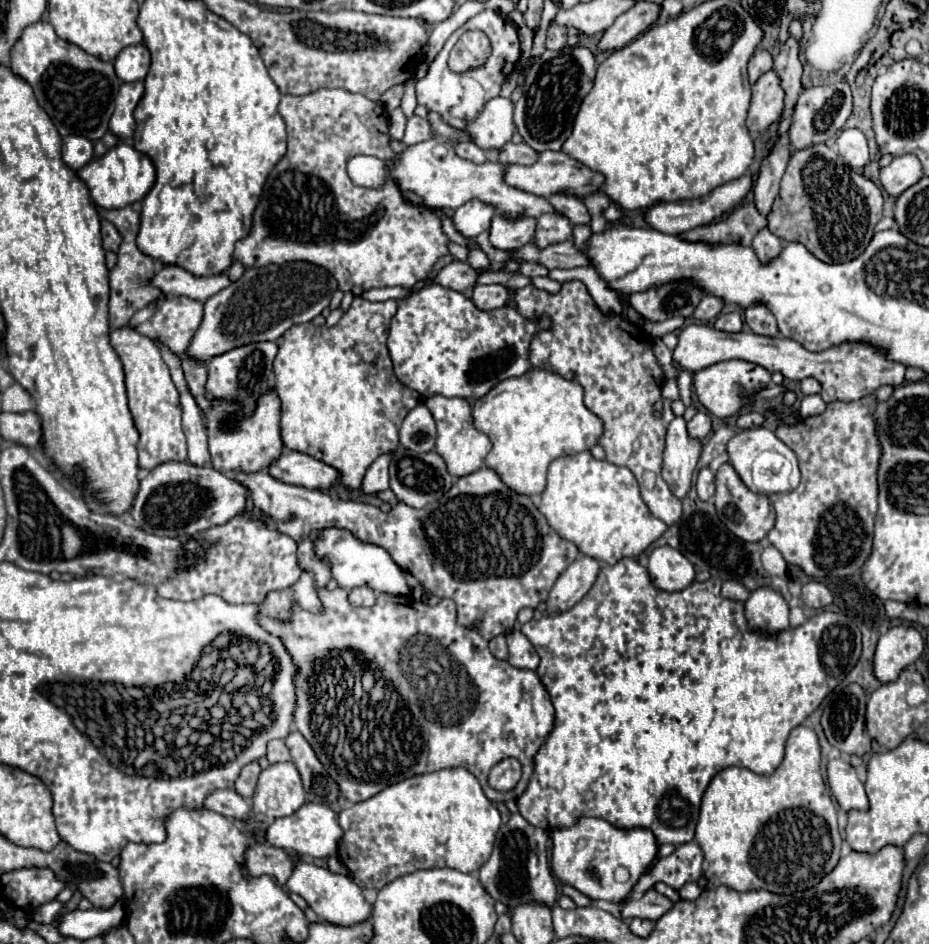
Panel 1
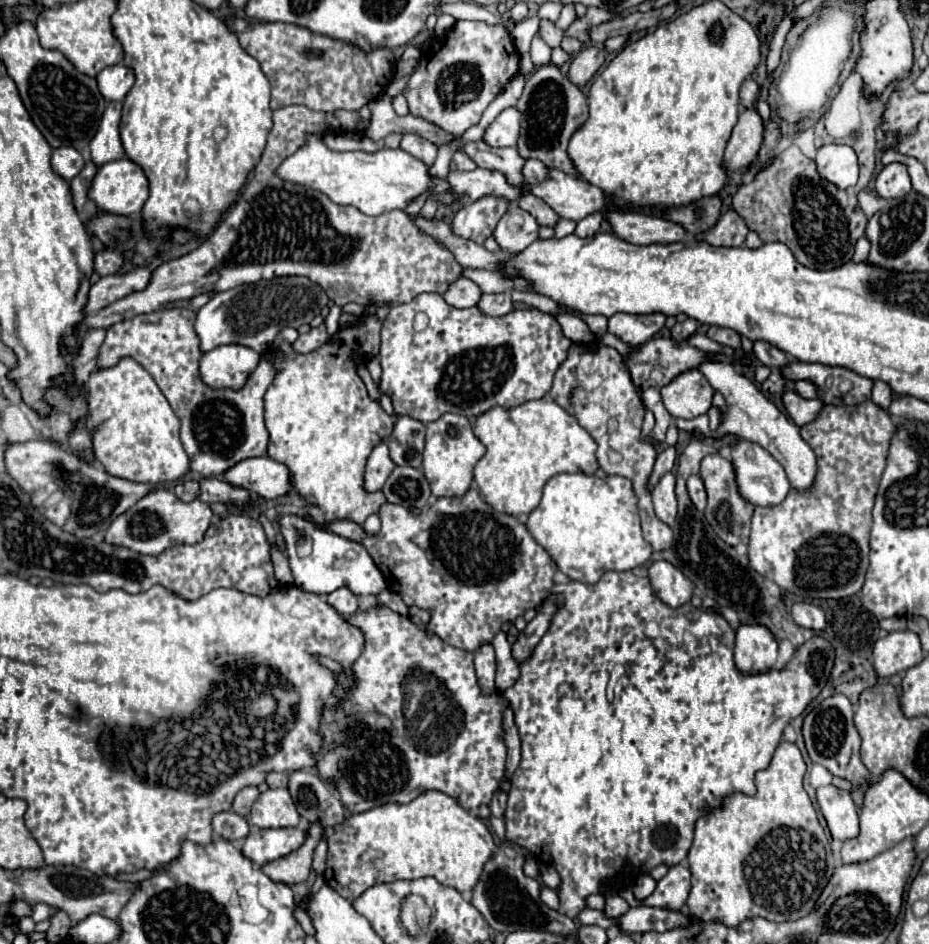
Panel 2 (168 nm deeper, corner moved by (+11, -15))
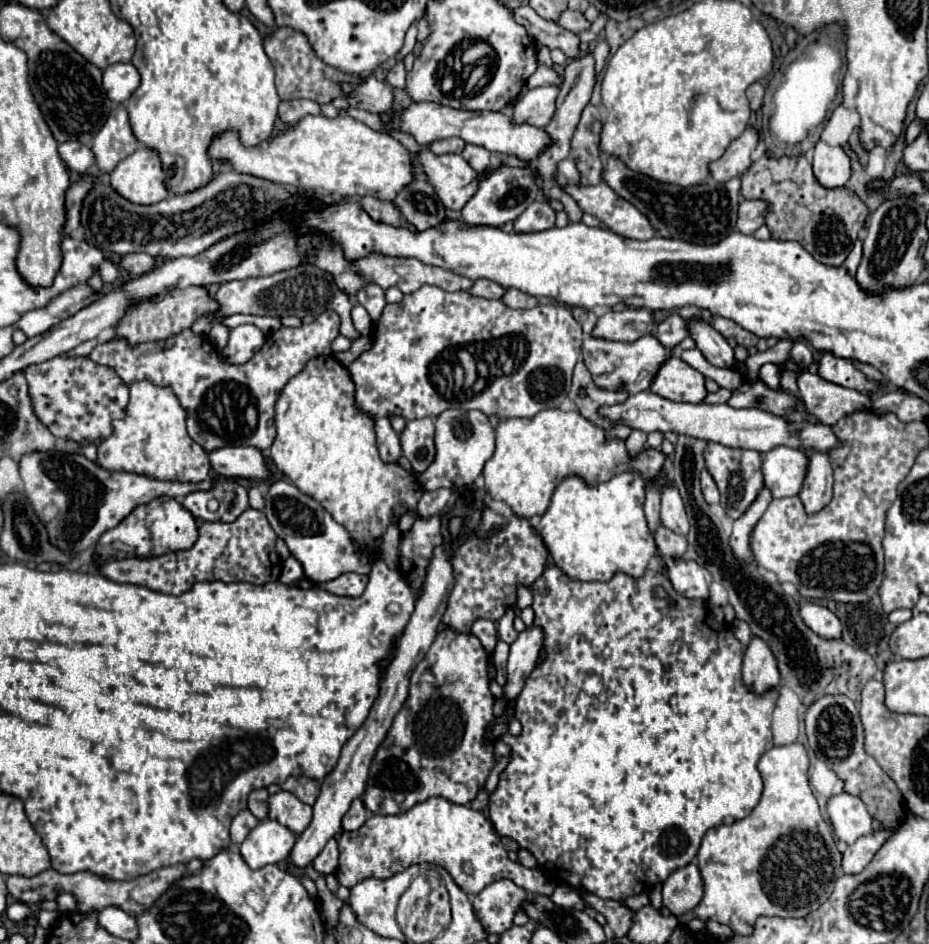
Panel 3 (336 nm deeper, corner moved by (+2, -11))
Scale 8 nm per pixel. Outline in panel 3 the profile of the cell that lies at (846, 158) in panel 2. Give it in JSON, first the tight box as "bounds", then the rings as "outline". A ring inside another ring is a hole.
{"bounds":[812,141,852,189],"outline":[[[818,141],[812,165],[818,183],[828,189],[844,187],[850,181],[852,163],[842,147],[830,147],[824,141]]]}

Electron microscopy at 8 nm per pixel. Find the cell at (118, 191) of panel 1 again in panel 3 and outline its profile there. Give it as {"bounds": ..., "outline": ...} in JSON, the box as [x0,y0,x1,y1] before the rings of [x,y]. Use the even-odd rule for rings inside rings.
{"bounds":[110,147,170,203],"outline":[[[140,147],[114,167],[110,185],[132,203],[158,203],[158,199],[170,195],[164,189],[164,179],[168,175],[170,171],[162,167],[158,153]]]}

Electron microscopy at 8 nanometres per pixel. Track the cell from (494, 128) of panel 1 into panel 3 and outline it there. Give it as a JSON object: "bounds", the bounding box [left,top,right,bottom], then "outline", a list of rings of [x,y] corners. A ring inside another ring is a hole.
{"bounds":[512,87,558,127],"outline":[[[534,87],[512,109],[514,123],[530,123],[532,127],[546,127],[552,119],[558,87]]]}

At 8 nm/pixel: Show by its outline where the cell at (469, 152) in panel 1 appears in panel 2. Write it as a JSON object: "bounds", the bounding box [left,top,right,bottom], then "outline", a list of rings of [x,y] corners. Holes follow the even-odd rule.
{"bounds":[451,151,475,171],"outline":[[[457,151],[453,155],[453,159],[451,159],[451,169],[453,171],[471,171],[473,167],[475,167],[473,159],[467,153],[463,153],[463,151]]]}

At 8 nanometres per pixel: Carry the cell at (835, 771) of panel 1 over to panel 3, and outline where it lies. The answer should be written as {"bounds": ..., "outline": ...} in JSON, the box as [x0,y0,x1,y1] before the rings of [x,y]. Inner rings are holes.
{"bounds":[828,793,872,845],"outline":[[[840,793],[828,799],[828,817],[838,839],[852,845],[858,837],[872,831],[872,817],[862,799],[850,793]]]}

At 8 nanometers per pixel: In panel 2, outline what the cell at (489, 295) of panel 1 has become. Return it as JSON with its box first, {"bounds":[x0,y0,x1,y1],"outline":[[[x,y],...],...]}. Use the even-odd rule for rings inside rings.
{"bounds":[477,293,513,317],"outline":[[[493,293],[493,295],[483,295],[481,303],[477,305],[485,315],[491,317],[501,317],[513,311],[513,299],[511,293]]]}

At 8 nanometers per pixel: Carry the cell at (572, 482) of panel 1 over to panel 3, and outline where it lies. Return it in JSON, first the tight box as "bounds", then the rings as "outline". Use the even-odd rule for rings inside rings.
{"bounds":[536,471,658,581],"outline":[[[624,471],[624,473],[618,473],[616,477],[612,477],[610,481],[598,483],[598,485],[590,485],[590,483],[586,483],[582,477],[570,475],[570,477],[566,477],[566,479],[556,487],[556,491],[554,491],[554,495],[552,495],[552,501],[550,501],[550,507],[548,507],[548,511],[542,515],[542,519],[540,519],[538,527],[536,527],[536,531],[542,535],[542,539],[544,539],[546,547],[548,547],[548,551],[550,551],[550,557],[554,559],[554,563],[556,563],[568,577],[578,579],[578,581],[610,581],[610,577],[612,577],[616,571],[624,571],[624,573],[630,575],[630,577],[642,577],[642,575],[644,575],[648,561],[650,561],[650,559],[656,555],[656,551],[658,551],[658,549],[656,549],[656,543],[654,543],[654,537],[652,537],[650,529],[648,529],[646,515],[644,515],[644,485],[646,485],[646,483],[644,483],[644,479],[642,479],[638,473],[634,473],[634,471]]]}

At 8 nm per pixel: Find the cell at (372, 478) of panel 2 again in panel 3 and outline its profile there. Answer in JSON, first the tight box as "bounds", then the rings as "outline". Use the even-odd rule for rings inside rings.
{"bounds":[348,285,582,463],"outline":[[[424,285],[414,293],[404,295],[404,299],[400,303],[394,305],[386,305],[384,313],[374,329],[374,345],[368,353],[362,353],[352,365],[348,365],[348,371],[352,373],[354,385],[356,385],[356,403],[362,411],[370,413],[376,421],[376,439],[378,439],[378,451],[380,451],[380,459],[384,463],[398,463],[402,451],[400,451],[400,443],[398,443],[398,433],[390,427],[390,419],[388,415],[402,415],[402,417],[438,417],[442,411],[446,409],[478,409],[484,415],[496,415],[500,419],[506,417],[534,417],[538,411],[542,409],[552,409],[552,407],[560,407],[560,403],[566,399],[568,391],[570,391],[570,381],[572,381],[572,371],[576,361],[582,357],[582,327],[580,323],[572,317],[570,309],[566,305],[538,305],[532,309],[510,309],[506,307],[502,301],[492,301],[492,299],[482,299],[482,297],[474,297],[468,291],[456,291],[456,293],[448,293],[440,287],[432,287],[432,285]],[[462,357],[466,357],[466,363],[472,363],[472,369],[466,369],[462,361]]]}

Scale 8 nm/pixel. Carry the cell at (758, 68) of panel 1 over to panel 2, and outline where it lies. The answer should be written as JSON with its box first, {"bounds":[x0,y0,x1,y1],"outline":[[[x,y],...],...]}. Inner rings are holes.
{"bounds":[741,79,759,109],"outline":[[[745,79],[745,83],[741,85],[741,107],[745,109],[753,107],[757,95],[759,95],[759,85],[753,79]]]}

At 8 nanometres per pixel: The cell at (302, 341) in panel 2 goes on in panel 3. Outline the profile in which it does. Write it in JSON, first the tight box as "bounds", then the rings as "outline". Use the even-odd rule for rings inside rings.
{"bounds":[90,311,340,453],"outline":[[[326,311],[314,323],[302,325],[298,329],[282,327],[280,331],[272,331],[272,333],[266,335],[264,347],[244,365],[224,363],[224,359],[220,357],[218,349],[210,343],[210,339],[204,337],[204,335],[196,335],[192,329],[180,331],[178,335],[172,335],[172,337],[162,339],[162,341],[138,343],[138,345],[132,345],[126,339],[114,337],[108,343],[98,345],[90,353],[90,359],[98,365],[114,369],[116,375],[124,383],[150,379],[156,385],[170,387],[176,393],[176,397],[180,399],[180,405],[188,413],[188,433],[190,433],[190,437],[196,443],[200,443],[208,453],[214,451],[214,447],[240,447],[240,445],[252,445],[252,447],[258,447],[258,449],[268,449],[272,445],[274,437],[276,437],[274,403],[276,403],[282,387],[288,383],[290,377],[298,375],[312,357],[332,353],[330,343],[338,335],[338,327],[340,327],[338,313]]]}

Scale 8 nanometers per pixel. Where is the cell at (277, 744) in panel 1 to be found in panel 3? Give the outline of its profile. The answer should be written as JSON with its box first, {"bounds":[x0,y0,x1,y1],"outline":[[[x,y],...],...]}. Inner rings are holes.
{"bounds":[282,775,320,805],"outline":[[[300,775],[300,777],[290,777],[290,779],[286,779],[286,781],[282,783],[282,789],[294,793],[300,801],[312,805],[312,803],[316,801],[316,797],[318,797],[320,781],[308,779],[308,777],[304,777],[304,775]]]}

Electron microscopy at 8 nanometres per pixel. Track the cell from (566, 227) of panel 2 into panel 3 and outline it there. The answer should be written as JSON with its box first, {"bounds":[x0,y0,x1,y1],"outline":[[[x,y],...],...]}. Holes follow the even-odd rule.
{"bounds":[536,53,596,223],"outline":[[[586,53],[584,57],[576,57],[564,71],[564,83],[560,87],[560,95],[558,95],[558,101],[556,101],[556,113],[554,113],[554,119],[546,125],[544,131],[550,131],[550,139],[554,139],[554,143],[550,143],[550,147],[546,147],[546,151],[542,151],[542,155],[538,155],[536,159],[536,167],[538,167],[538,174],[542,180],[542,191],[546,199],[556,199],[564,205],[564,211],[570,219],[570,223],[578,223],[582,219],[582,211],[578,209],[576,201],[566,195],[554,181],[554,171],[556,171],[556,163],[566,159],[570,155],[570,139],[572,139],[572,133],[578,125],[578,119],[580,119],[580,113],[582,109],[588,105],[590,101],[590,95],[592,95],[592,89],[594,89],[594,83],[596,83],[596,71],[594,71],[594,57],[592,53]]]}

